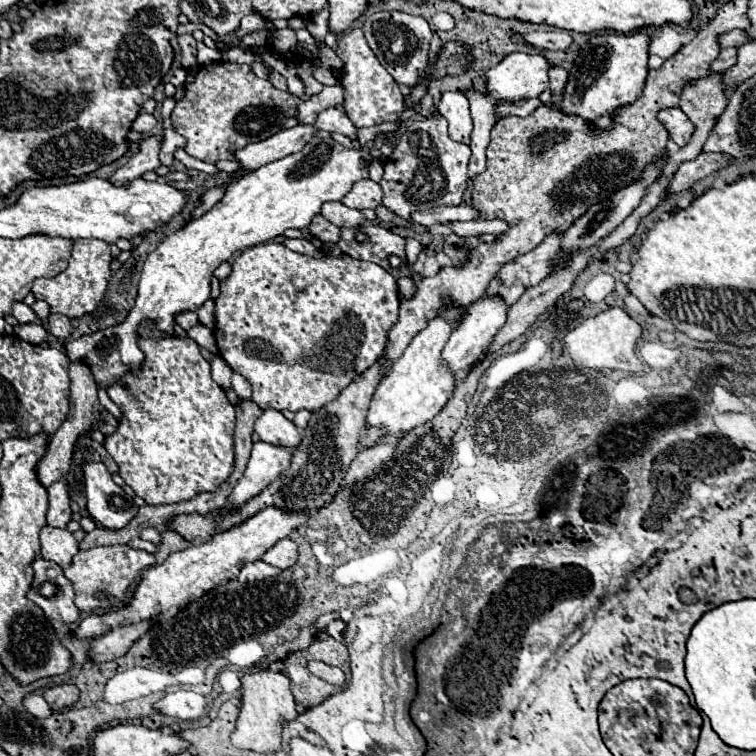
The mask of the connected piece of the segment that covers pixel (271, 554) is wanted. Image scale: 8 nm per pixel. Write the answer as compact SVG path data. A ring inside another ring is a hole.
M285 537L285 539L277 541L271 549L267 549L261 559L277 569L287 569L287 567L295 565L295 561L297 561L297 543L289 537Z

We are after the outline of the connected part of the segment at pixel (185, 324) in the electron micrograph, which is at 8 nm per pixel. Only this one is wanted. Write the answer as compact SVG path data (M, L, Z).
M181 311L181 313L175 315L175 321L177 321L183 329L189 329L189 327L193 327L193 325L199 323L195 311Z

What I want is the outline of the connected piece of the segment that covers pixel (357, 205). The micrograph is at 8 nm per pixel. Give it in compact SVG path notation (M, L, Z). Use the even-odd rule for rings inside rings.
M361 179L353 185L353 189L341 201L347 207L363 211L363 209L375 209L377 205L381 205L381 199L383 199L383 191L381 191L379 183L375 183L371 179Z

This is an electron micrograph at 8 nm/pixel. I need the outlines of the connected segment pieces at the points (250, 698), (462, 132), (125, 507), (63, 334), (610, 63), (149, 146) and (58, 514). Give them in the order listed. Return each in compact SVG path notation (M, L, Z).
M271 669L245 673L241 677L241 705L239 705L239 715L237 715L237 729L231 735L231 741L239 749L257 751L257 753L273 753L279 749L283 723L293 721L295 717L297 717L295 699L291 695L287 675L275 673Z
M443 93L437 111L449 121L449 135L457 141L469 143L469 135L473 131L469 103L463 93Z
M95 461L85 463L83 481L85 481L87 511L97 523L109 529L121 529L133 519L137 507L131 505L123 489L113 483L103 463Z
M51 313L47 319L47 327L61 341L67 341L71 337L71 323L69 323L69 317L65 317L65 315Z
M601 31L593 35L585 49L579 51L573 67L569 71L569 81L565 85L565 97L559 103L559 109L565 113L581 115L583 119L605 129L611 125L609 113L617 107L629 105L641 95L647 79L647 59L649 59L649 35L645 31L637 33L613 33Z
M147 135L139 141L139 151L135 155L131 155L131 159L127 161L127 165L123 165L119 171L113 173L113 177L109 177L111 183L129 183L137 177L141 177L145 171L155 171L161 161L159 161L159 149L161 149L161 135Z
M55 481L49 489L49 511L47 511L47 523L51 527L61 527L71 521L71 509L69 509L69 491L65 481Z

